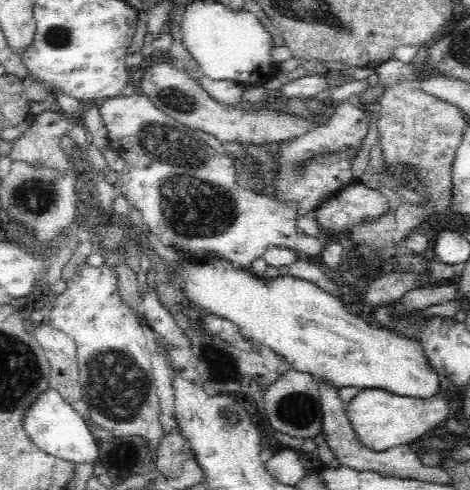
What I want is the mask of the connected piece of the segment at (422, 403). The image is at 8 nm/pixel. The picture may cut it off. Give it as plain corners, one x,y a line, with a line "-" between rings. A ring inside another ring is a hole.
363,389
347,404
346,414
357,438
371,451
383,452
390,448
409,444
429,430
436,429
449,418
451,397
431,398
396,396
380,389

